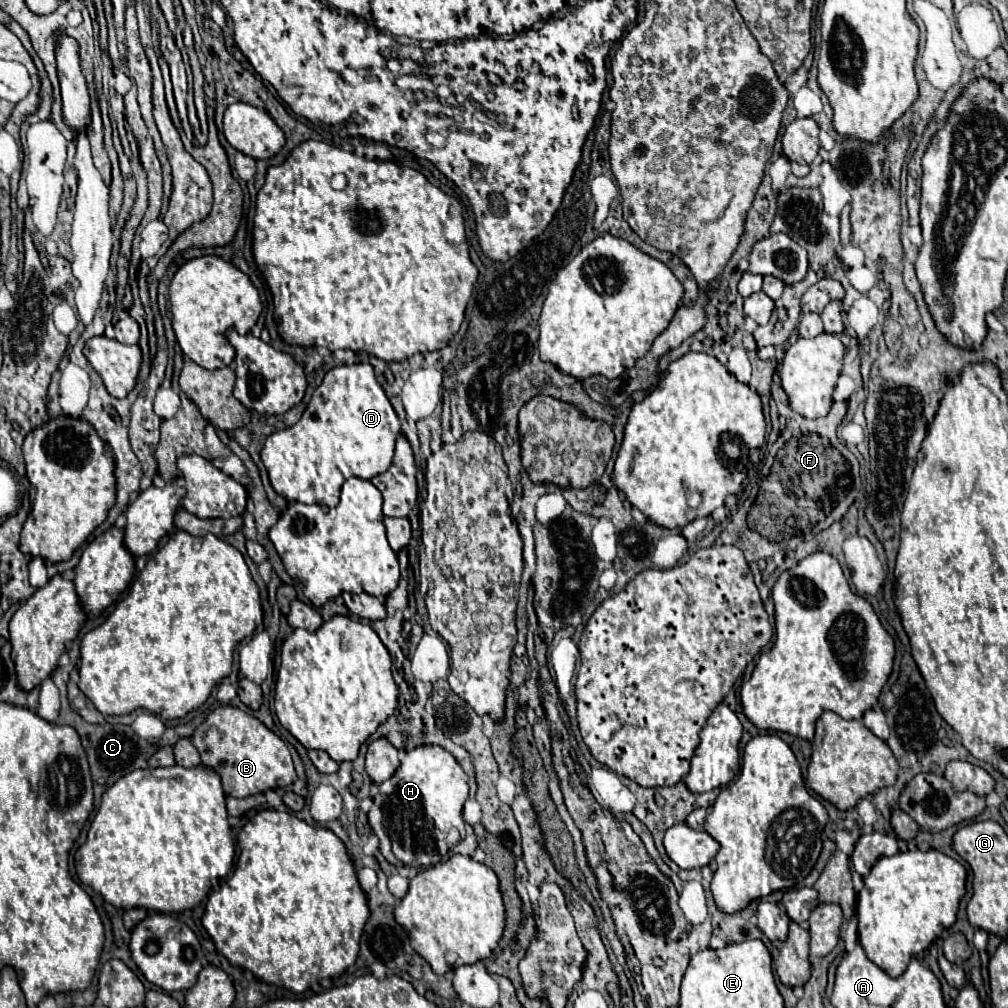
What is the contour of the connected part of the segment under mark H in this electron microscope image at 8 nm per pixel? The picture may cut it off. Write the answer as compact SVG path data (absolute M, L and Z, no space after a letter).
M423 745L413 751L407 751L397 773L379 785L379 793L373 799L375 809L381 811L383 815L383 829L391 839L395 857L403 861L405 865L413 865L413 867L439 863L441 857L449 851L447 835L451 827L455 827L461 833L461 839L465 837L465 821L463 821L461 811L463 811L463 803L467 795L469 795L467 775L449 751L445 751L443 747L433 747L433 745Z

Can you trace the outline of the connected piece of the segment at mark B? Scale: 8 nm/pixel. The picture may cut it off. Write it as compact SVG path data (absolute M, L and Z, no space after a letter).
M217 707L209 719L195 729L191 741L201 755L201 763L221 777L223 789L231 797L241 799L267 789L287 787L297 779L287 745L259 719L237 707Z

